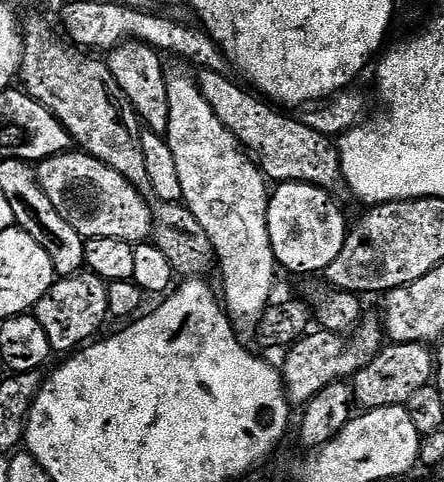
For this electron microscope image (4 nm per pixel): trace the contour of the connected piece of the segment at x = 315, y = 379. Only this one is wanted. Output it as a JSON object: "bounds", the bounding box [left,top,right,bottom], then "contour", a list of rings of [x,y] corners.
{"bounds":[281,316,385,403],"contour":[[[378,316],[362,318],[361,324],[354,330],[351,342],[344,347],[343,353],[315,353],[315,341],[311,335],[304,335],[300,341],[286,350],[287,358],[281,364],[281,372],[286,385],[288,398],[292,402],[306,403],[313,399],[321,387],[334,381],[354,378],[385,345],[385,329]]]}

